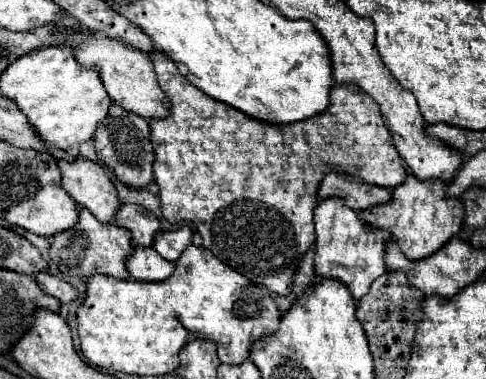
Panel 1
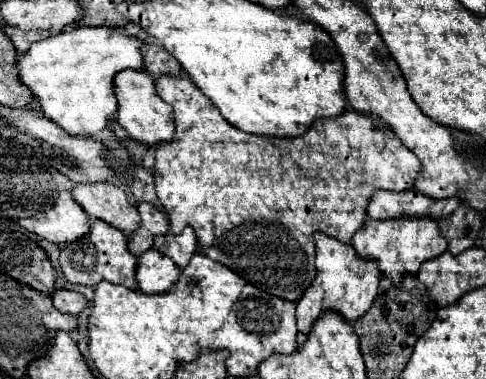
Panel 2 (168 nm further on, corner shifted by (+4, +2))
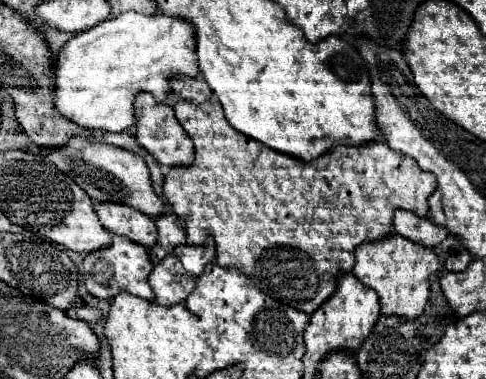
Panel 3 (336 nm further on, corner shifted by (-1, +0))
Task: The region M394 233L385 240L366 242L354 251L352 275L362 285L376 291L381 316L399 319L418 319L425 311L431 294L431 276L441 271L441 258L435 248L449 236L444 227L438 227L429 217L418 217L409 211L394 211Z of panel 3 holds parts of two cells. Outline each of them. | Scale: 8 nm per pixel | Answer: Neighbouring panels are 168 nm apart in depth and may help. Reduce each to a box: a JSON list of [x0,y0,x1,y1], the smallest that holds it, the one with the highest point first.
[[394,211,449,249],[351,233,441,320]]

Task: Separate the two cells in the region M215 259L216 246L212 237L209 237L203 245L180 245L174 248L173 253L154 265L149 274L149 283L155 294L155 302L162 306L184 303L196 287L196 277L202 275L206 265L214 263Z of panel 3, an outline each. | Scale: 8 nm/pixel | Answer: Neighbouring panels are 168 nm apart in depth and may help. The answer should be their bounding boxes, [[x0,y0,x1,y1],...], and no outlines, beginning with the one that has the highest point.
[[173,237,215,277],[149,253,196,306]]

